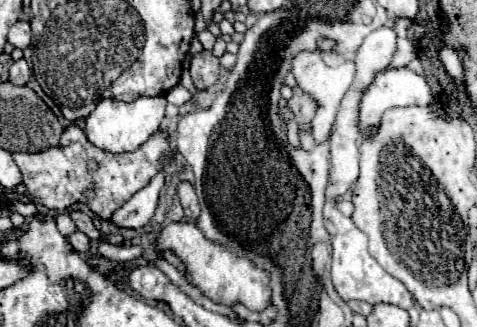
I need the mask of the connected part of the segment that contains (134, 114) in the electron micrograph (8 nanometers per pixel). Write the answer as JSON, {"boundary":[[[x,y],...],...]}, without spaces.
{"boundary":[[[138,97],[132,103],[124,103],[118,99],[102,99],[96,109],[86,117],[86,135],[100,149],[112,153],[134,151],[158,131],[164,119],[166,105],[168,101],[164,97]]]}

